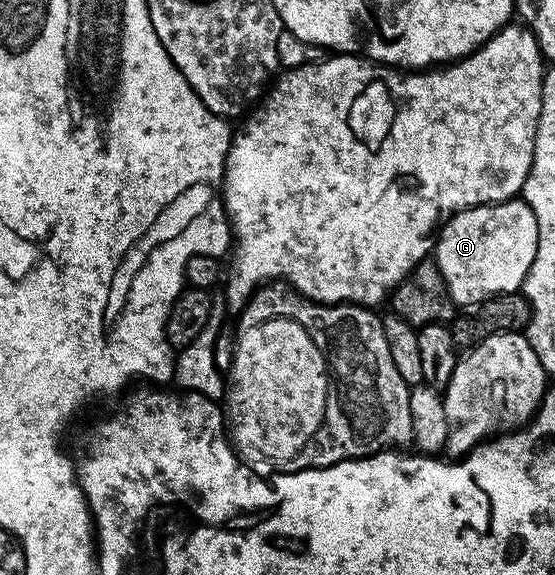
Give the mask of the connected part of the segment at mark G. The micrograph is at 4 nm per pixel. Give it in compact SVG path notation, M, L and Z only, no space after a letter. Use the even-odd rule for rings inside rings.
M514 198L498 204L465 208L448 217L442 223L435 240L435 259L447 282L447 290L456 304L482 304L493 296L504 296L506 292L517 292L520 289L535 258L535 242L539 242L535 214L531 214L531 206L527 206L524 200Z

